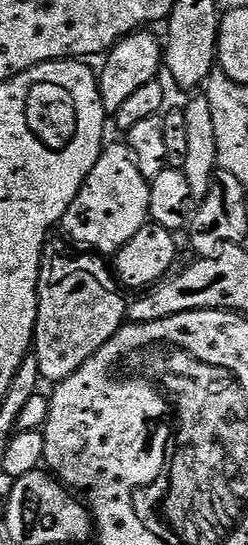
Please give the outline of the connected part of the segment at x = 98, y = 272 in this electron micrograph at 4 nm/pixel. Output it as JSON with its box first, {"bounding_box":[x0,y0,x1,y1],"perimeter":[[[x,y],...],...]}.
{"bounding_box":[32,238,127,385],"perimeter":[[[50,238],[41,254],[37,328],[33,331],[32,346],[42,380],[50,379],[53,385],[71,377],[71,373],[103,349],[127,319],[127,299],[121,296],[122,288],[106,260],[61,239]]]}

